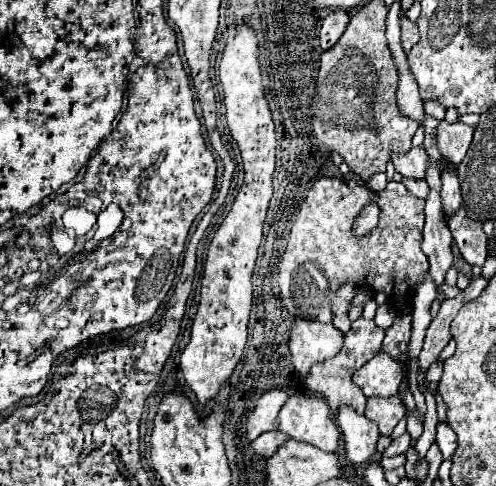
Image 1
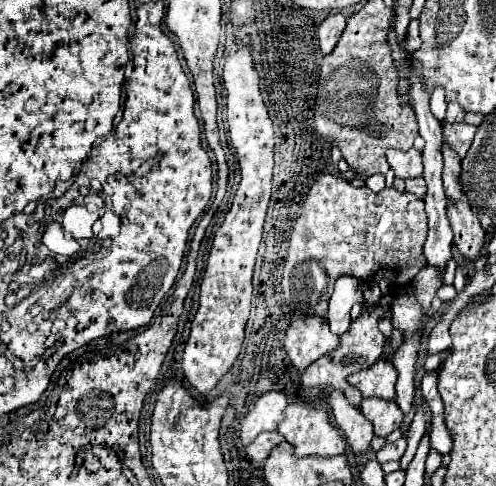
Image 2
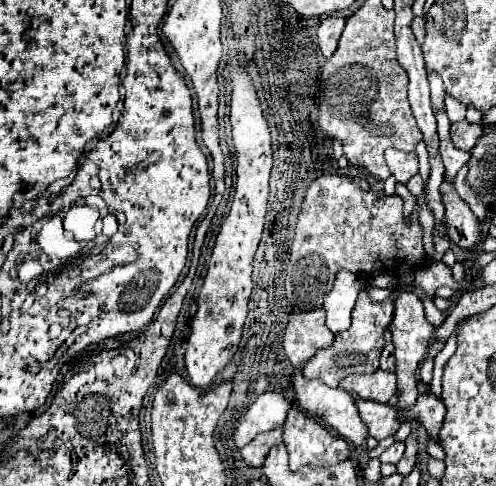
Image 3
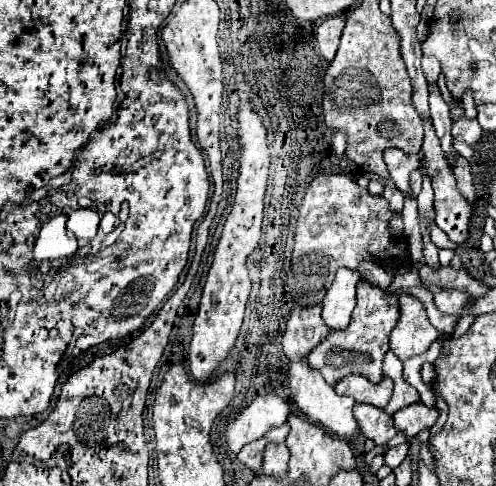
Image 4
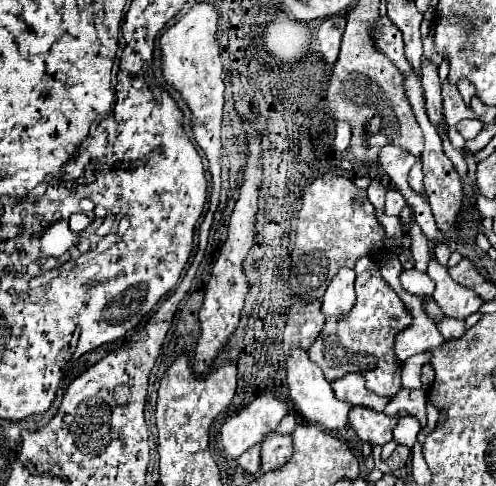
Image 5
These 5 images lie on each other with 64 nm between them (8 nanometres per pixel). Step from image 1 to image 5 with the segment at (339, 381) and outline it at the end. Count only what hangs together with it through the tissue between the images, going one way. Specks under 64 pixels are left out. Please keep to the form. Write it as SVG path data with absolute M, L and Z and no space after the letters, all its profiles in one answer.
M364 272L360 276L356 276L356 304L350 310L350 314L342 320L336 318L328 318L326 320L326 328L322 330L320 338L310 346L308 356L314 364L318 364L326 376L328 382L334 382L338 378L342 378L348 372L360 372L365 380L366 387L379 396L388 398L388 401L398 392L400 388L400 360L394 354L394 336L406 328L410 324L410 314L404 308L402 300L398 298L398 294L386 284L386 280L380 276L380 272Z

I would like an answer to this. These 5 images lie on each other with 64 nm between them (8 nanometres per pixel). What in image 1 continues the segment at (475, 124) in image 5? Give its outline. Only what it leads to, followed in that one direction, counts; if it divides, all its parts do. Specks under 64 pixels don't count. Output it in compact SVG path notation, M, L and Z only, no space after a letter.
M442 120L436 128L436 146L438 146L442 158L452 164L460 164L460 160L464 158L468 146L472 142L472 134L474 134L474 128L466 126L460 120L452 122L452 124Z

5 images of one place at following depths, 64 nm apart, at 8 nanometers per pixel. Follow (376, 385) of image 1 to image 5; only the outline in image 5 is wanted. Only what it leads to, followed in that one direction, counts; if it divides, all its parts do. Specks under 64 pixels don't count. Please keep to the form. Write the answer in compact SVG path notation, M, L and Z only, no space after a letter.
M348 374L348 376L342 376L340 380L332 382L332 388L334 388L336 396L344 402L350 402L354 406L368 406L376 412L384 410L384 406L388 404L388 398L378 396L372 390L368 390L364 382L366 380L362 374Z

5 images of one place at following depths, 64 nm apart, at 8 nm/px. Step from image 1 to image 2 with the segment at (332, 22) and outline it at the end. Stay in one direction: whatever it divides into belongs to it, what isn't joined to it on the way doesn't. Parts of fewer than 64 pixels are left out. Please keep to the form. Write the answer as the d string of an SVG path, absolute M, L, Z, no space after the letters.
M330 14L322 20L322 24L318 26L318 40L320 40L320 48L324 54L332 52L332 48L336 46L336 42L340 40L344 32L344 26L346 26L344 14Z

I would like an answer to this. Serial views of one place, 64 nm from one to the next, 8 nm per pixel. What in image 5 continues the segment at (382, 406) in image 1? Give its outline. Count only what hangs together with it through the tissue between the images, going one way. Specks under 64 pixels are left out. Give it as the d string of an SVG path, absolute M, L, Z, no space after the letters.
M352 406L348 418L350 418L350 426L356 430L356 434L362 440L370 444L380 444L380 446L392 440L396 418L364 406Z

